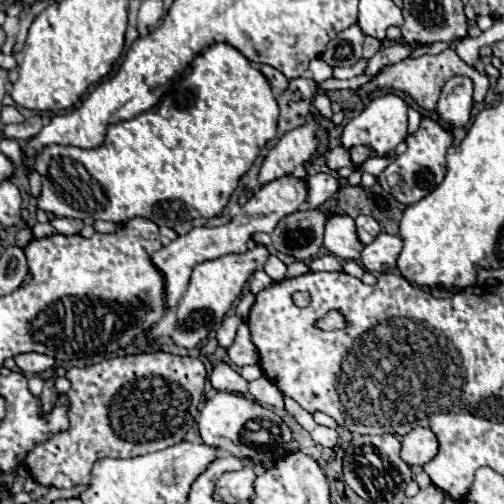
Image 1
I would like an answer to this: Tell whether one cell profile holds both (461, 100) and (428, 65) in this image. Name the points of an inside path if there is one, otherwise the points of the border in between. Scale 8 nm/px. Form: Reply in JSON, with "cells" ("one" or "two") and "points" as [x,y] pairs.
{"cells":"two","points":[[435,110],[444,84],[454,76],[467,76],[467,78],[473,81],[473,100],[476,104]]}

